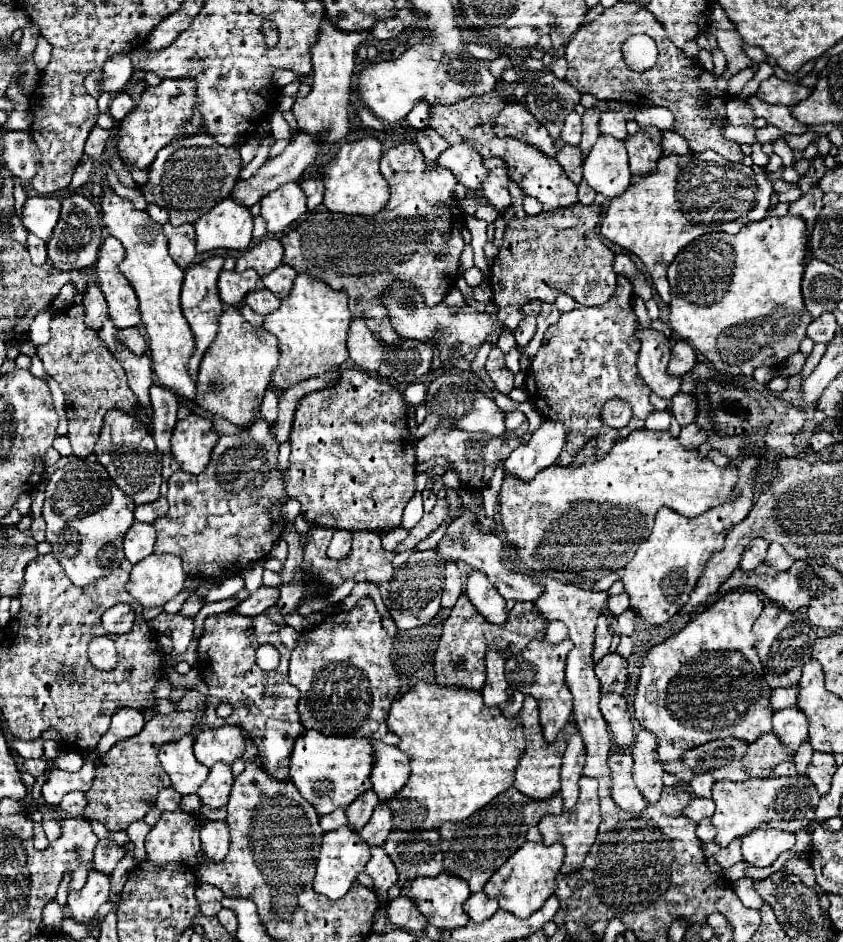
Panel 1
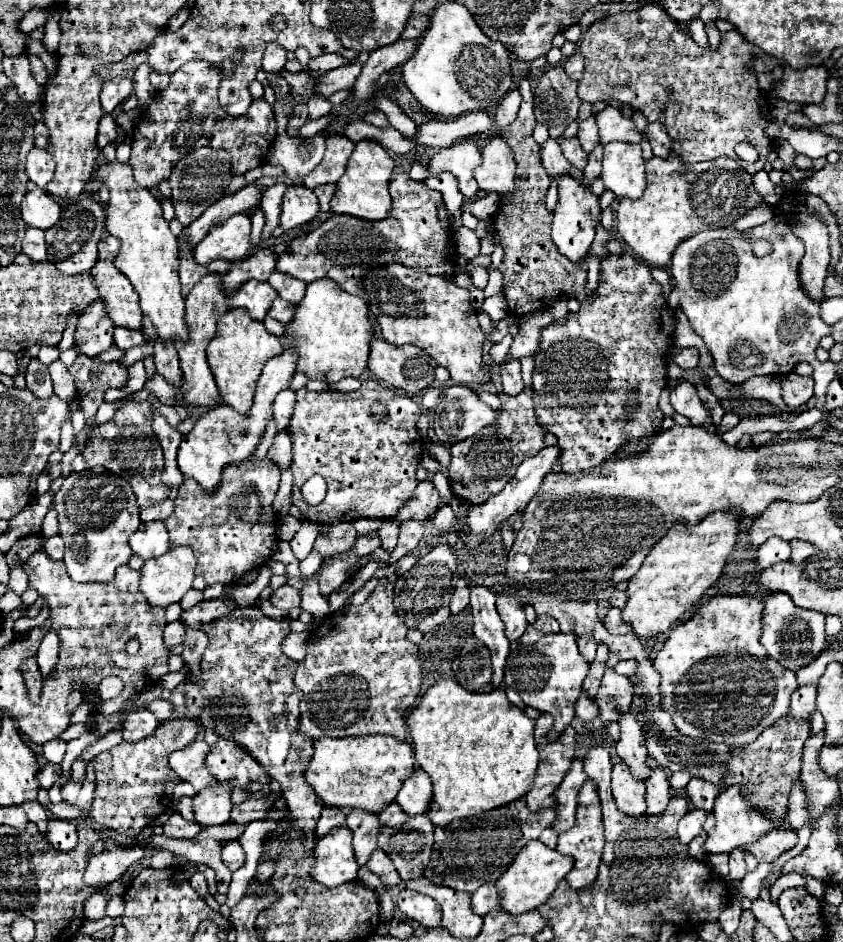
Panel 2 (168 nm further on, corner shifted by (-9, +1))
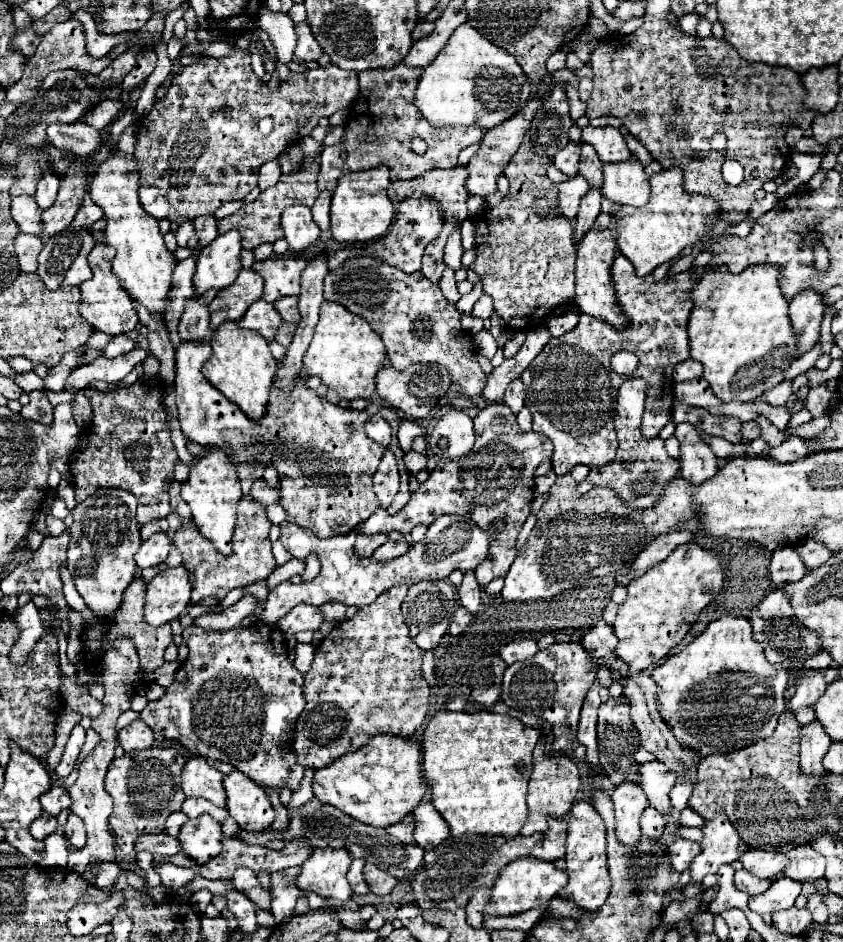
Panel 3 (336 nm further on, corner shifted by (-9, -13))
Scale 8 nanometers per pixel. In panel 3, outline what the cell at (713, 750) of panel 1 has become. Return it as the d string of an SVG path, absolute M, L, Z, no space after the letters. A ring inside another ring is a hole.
M614 656L608 658L592 658L596 660L596 664L608 664L612 670L618 670L622 674L622 678L626 680L626 688L624 688L624 696L630 700L630 708L632 708L632 720L638 728L642 746L652 752L658 762L666 764L672 772L676 772L676 776L692 776L692 784L696 784L696 764L700 762L700 754L698 752L688 752L682 750L682 744L674 738L674 734L670 732L670 728L666 726L666 722L660 718L658 712L658 702L656 702L656 684L652 682L648 672L638 672L634 676L626 676L626 664L616 660Z

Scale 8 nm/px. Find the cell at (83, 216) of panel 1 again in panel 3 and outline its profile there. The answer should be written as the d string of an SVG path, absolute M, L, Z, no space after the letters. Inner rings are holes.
M66 228L64 232L48 238L38 256L38 276L46 284L46 288L58 290L60 286L78 286L84 280L90 280L92 270L88 268L88 252L94 248L94 244L96 240L88 230Z

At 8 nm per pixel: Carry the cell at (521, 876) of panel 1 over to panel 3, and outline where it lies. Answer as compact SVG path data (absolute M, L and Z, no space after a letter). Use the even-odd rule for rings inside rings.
M526 856L524 860L516 860L508 864L508 868L502 868L498 872L498 878L494 882L494 888L484 912L496 914L496 916L510 916L510 914L520 914L520 912L544 906L558 894L560 888L564 888L566 882L568 882L566 872L558 870L554 864Z

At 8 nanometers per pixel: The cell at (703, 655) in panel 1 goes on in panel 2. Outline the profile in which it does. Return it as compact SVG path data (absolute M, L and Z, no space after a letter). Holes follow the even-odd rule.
M714 596L688 622L670 632L662 650L654 658L654 668L662 676L660 708L672 716L680 734L742 748L752 744L762 730L788 714L790 696L798 688L798 682L796 674L772 660L760 644L762 610L762 600L754 596Z

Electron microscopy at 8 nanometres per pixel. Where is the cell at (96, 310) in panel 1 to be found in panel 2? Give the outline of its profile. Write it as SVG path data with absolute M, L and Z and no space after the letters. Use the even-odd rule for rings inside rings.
M96 300L88 306L88 312L76 324L74 346L86 356L98 356L114 342L114 324L108 320L106 302Z

